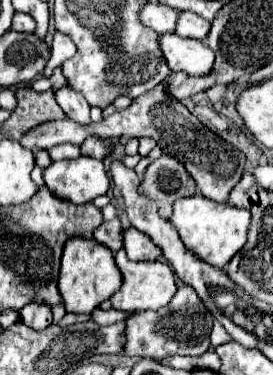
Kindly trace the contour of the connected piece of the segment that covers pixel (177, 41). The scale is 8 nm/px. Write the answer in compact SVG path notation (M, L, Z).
M162 33L158 37L160 51L172 71L186 71L188 75L206 75L212 69L214 55L204 41L178 37L176 33Z

